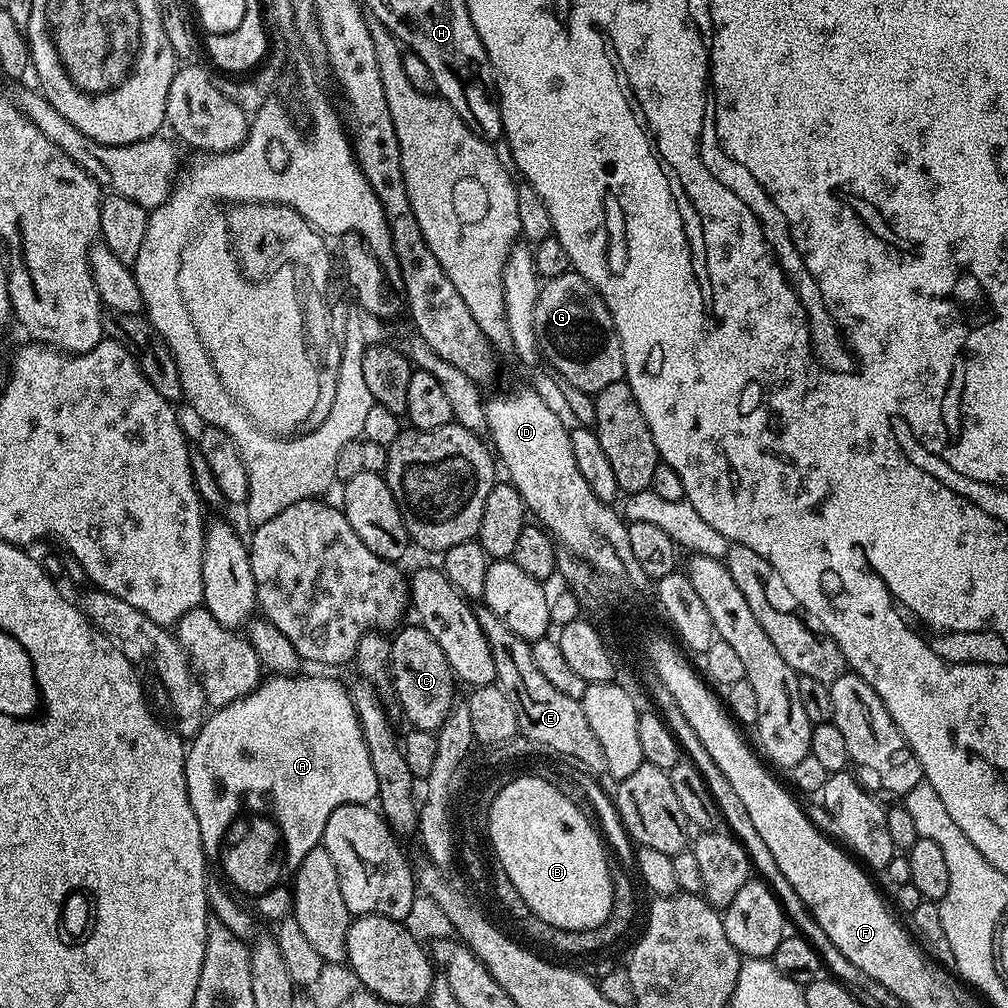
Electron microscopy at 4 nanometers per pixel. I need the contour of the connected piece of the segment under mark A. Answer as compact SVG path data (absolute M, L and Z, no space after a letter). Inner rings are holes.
M269 675L261 679L260 685L250 694L230 702L226 706L215 709L205 719L197 736L191 737L186 748L184 769L186 770L186 786L190 794L190 806L194 806L194 818L198 818L198 830L202 834L204 858L209 865L216 867L215 875L237 897L252 900L251 911L257 917L265 916L268 920L279 922L292 910L292 882L298 866L310 850L314 850L324 839L326 822L334 810L343 804L371 805L378 794L378 778L374 774L374 765L370 762L370 752L366 750L366 738L362 738L362 726L354 710L352 693L347 687L343 688L336 680L328 676L290 676Z

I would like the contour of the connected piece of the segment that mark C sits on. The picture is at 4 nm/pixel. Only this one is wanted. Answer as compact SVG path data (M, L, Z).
M401 627L391 637L392 641L392 687L396 690L399 711L404 711L413 729L435 733L446 722L457 703L458 681L452 674L452 667L446 662L446 654L438 647L438 642L430 638L424 628Z

